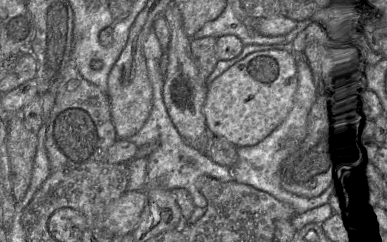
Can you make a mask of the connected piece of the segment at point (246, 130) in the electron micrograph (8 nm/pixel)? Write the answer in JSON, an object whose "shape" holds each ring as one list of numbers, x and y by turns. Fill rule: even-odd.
{"shape":[[279,49,253,52,208,85,203,106,207,128,238,148,254,146,286,119,297,87,297,61,292,53]]}

